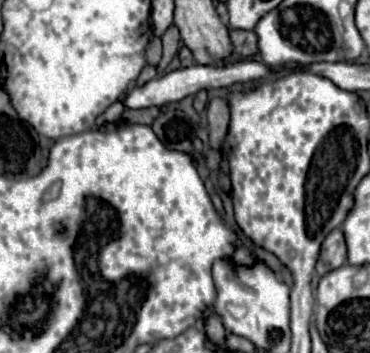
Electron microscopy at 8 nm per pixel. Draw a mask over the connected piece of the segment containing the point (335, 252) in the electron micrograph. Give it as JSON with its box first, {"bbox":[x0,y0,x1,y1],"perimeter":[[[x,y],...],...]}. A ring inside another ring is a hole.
{"bbox":[316,229,346,273],"perimeter":[[[332,229],[320,249],[320,257],[316,261],[316,273],[328,273],[330,269],[338,269],[338,265],[346,263],[346,243],[342,229]]]}

